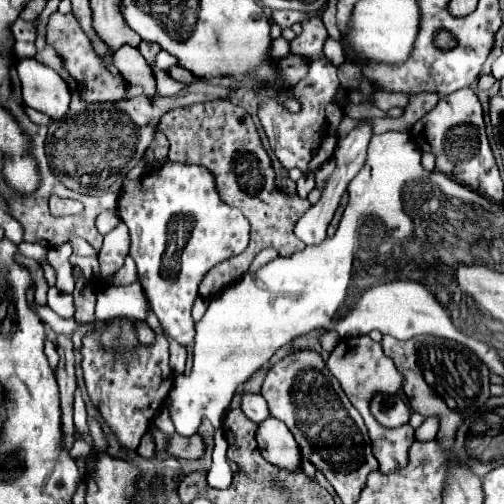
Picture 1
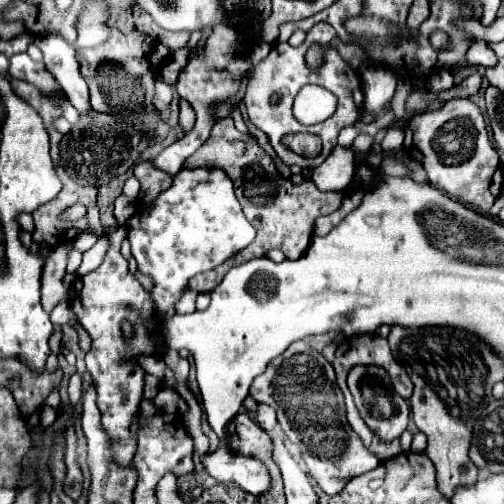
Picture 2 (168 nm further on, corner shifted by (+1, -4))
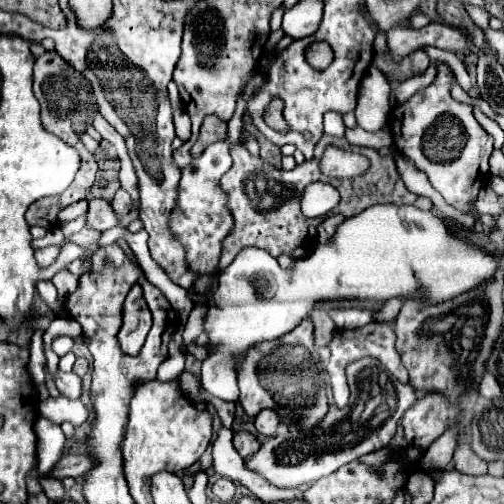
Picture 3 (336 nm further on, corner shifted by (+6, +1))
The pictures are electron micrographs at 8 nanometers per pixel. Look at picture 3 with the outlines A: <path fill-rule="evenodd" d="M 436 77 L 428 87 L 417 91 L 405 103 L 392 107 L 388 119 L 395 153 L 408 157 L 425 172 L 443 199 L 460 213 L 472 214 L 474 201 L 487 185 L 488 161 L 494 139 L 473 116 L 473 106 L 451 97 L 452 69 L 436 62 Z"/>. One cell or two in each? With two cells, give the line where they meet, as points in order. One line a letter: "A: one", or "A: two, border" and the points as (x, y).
A: one

